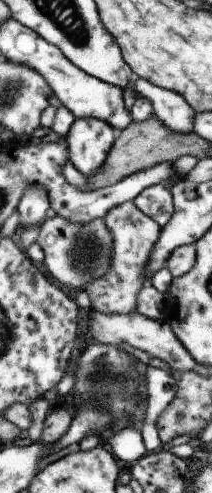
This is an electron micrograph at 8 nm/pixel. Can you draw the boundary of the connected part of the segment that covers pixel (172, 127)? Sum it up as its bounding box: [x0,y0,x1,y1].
[132,77,196,133]

